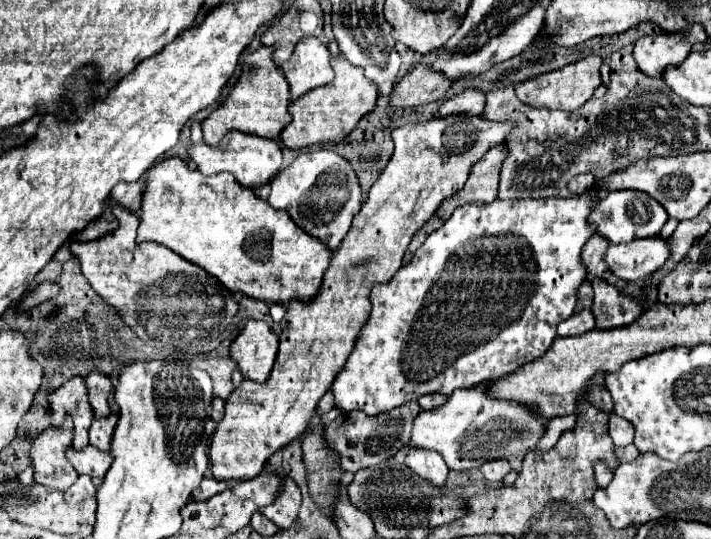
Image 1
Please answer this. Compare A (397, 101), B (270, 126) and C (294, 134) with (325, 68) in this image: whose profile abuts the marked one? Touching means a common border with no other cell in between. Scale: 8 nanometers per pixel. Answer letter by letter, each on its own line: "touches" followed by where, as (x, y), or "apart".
A: apart
B: touches (286, 81)
C: touches (321, 85)

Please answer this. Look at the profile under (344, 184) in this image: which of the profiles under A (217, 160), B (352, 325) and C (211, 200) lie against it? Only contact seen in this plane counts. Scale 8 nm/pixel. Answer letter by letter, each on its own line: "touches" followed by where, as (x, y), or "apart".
A: touches (275, 175)
B: touches (351, 223)
C: touches (299, 225)

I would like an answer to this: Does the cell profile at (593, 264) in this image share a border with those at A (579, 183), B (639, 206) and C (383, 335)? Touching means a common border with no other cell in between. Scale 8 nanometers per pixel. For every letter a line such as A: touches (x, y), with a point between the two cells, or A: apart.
A: apart
B: touches (603, 237)
C: touches (580, 255)

